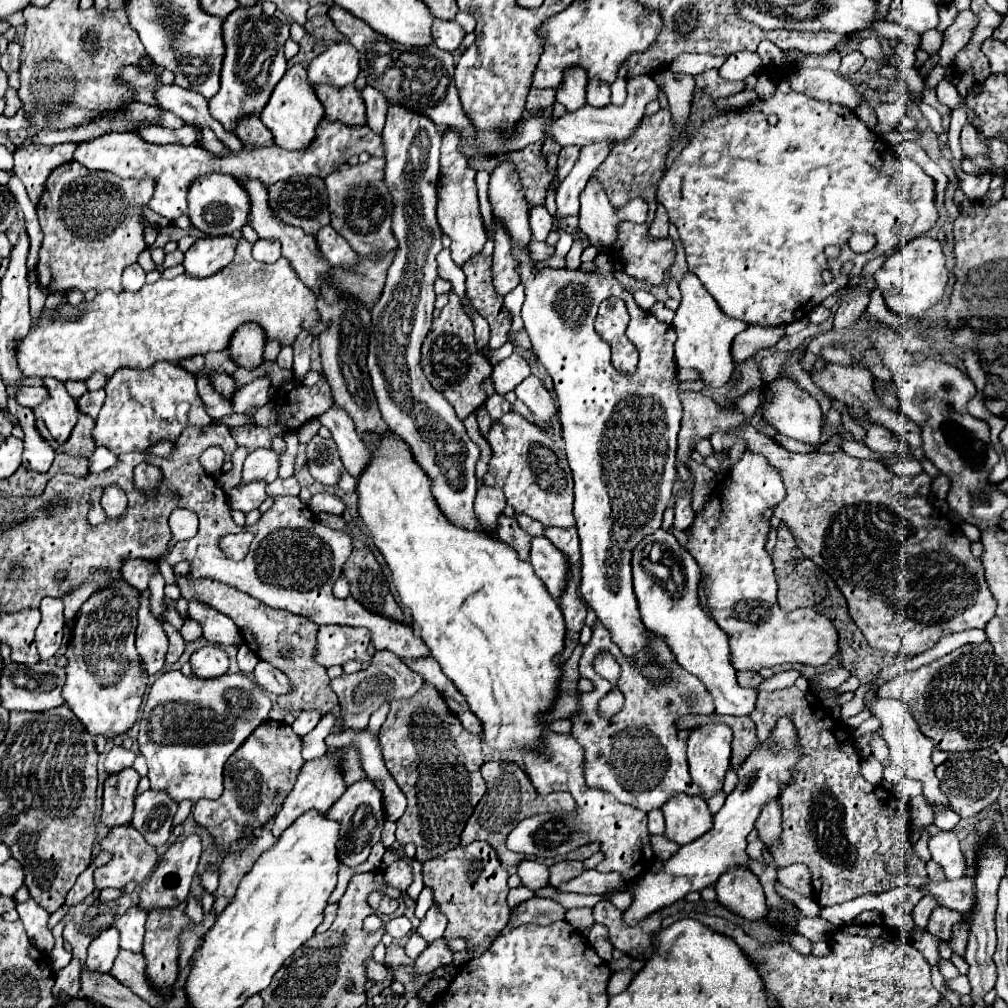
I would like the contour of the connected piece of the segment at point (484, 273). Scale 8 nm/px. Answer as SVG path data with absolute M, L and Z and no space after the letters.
M478 254L478 256L474 256L472 260L468 260L468 262L464 264L464 268L462 268L464 274L466 274L466 290L468 290L466 294L468 294L470 302L472 302L472 306L478 310L478 314L480 314L482 318L486 318L488 324L490 324L490 350L500 348L500 346L506 344L508 340L510 340L514 346L518 346L518 348L532 350L530 340L528 340L528 336L526 336L526 330L518 330L516 334L510 334L514 314L512 314L510 310L506 310L504 298L498 296L498 292L494 292L492 276L490 276L490 264L492 264L492 256L482 256L482 254Z

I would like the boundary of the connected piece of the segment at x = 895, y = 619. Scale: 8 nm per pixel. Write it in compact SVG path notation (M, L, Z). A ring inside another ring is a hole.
M752 424L742 428L740 434L732 434L730 430L710 438L716 452L730 448L736 440L746 440L750 452L766 456L782 472L788 494L776 506L774 516L788 524L804 556L834 578L848 602L852 620L870 646L914 656L932 648L946 634L984 628L994 616L996 600L988 590L982 560L972 556L970 540L954 522L942 514L934 516L934 506L928 502L932 480L926 472L902 478L892 474L880 460L858 460L842 450L832 454L796 454L760 434Z

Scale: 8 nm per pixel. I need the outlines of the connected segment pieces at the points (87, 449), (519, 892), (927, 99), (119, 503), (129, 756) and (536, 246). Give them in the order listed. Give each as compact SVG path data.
M80 414L78 424L76 424L74 430L72 430L72 436L70 436L64 444L58 444L50 435L44 422L42 420L36 421L40 435L49 442L56 454L62 454L62 452L64 452L64 454L70 454L70 456L84 456L84 458L90 458L92 452L96 450L96 444L94 444L94 440L92 440L94 424L96 424L96 422L94 422L90 416Z
M526 886L512 888L512 890L510 890L510 894L508 894L508 906L510 906L510 914L514 912L514 908L516 908L518 904L526 902L526 900L528 900L528 898L532 898L532 896L534 896L534 892L532 892L530 888L526 888Z
M924 84L922 101L934 107L941 115L949 110L946 106L940 104L936 95L936 90L928 88L926 84Z
M106 486L104 496L102 496L102 508L110 518L120 518L126 512L126 494L118 486Z
M114 746L108 756L106 756L106 772L108 774L118 774L120 770L126 770L126 768L132 768L132 762L134 762L134 752L132 750L126 750L122 746Z
M532 240L526 250L534 256L534 260L548 260L554 254L554 248L552 246L548 246L544 242L536 242L536 240Z

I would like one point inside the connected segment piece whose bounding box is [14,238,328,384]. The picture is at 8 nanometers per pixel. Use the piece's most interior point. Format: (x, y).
(169, 320)

